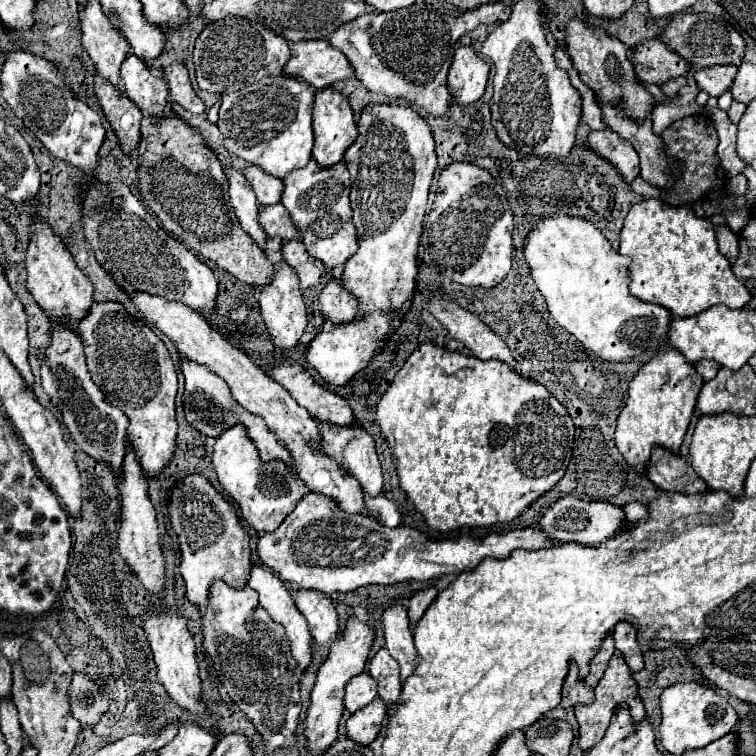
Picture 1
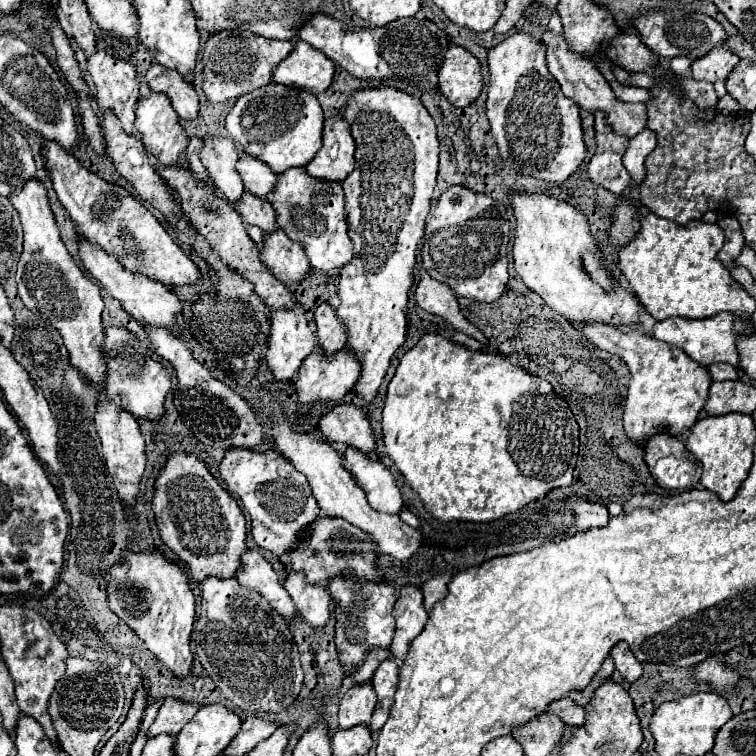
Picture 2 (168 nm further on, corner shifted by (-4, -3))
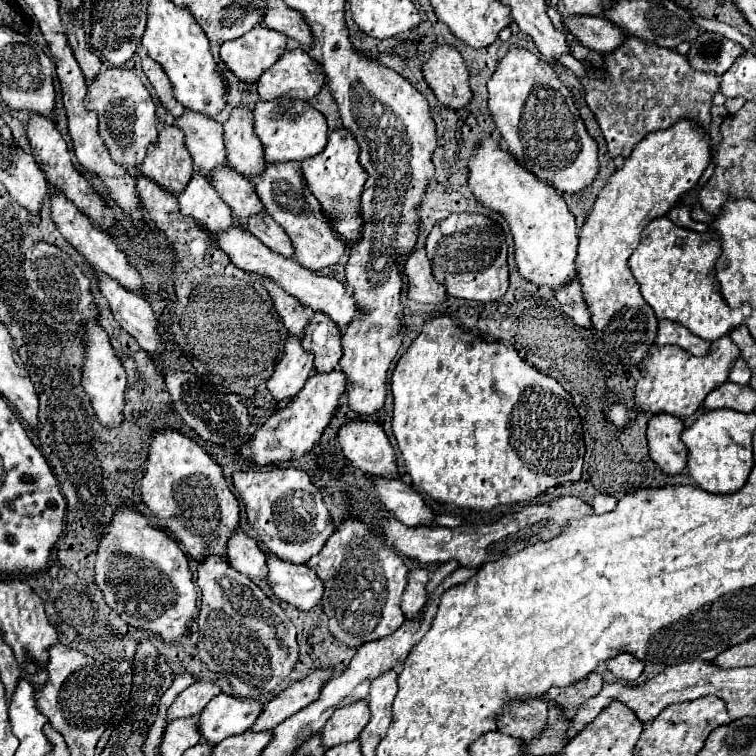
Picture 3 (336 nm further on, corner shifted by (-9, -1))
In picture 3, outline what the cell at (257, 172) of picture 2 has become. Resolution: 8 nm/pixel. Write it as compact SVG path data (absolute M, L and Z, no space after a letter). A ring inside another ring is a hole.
M235 108L229 120L223 124L225 128L225 146L227 160L233 170L243 174L245 178L261 174L267 162L263 158L263 146L259 138L253 134L253 114L245 108Z

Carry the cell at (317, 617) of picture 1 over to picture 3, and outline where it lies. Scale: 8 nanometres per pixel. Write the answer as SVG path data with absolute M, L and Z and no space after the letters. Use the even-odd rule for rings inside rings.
M271 554L267 556L267 566L267 582L279 600L295 606L301 612L307 612L321 602L325 586L307 564L291 564Z

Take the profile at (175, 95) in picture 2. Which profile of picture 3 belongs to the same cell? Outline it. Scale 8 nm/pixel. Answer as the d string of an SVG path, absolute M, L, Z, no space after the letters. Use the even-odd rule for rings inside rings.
M145 56L145 58L141 60L141 66L143 66L143 72L145 72L145 76L149 78L151 86L155 88L155 92L157 92L161 104L173 114L173 118L179 118L179 116L185 112L185 108L173 98L173 86L171 86L171 82L169 82L167 74L163 72L161 64L157 64L157 62L153 62L149 56Z

